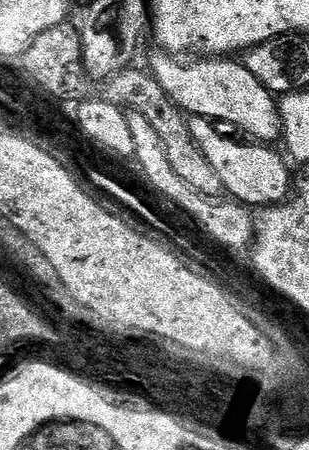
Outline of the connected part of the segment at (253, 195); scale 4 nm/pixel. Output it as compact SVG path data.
M190 116L186 125L192 132L196 146L200 146L200 150L204 152L204 158L208 158L212 170L216 170L216 175L219 176L227 197L254 210L261 210L272 204L281 204L289 197L292 191L292 171L290 172L289 168L291 165L284 159L281 151L280 153L273 152L270 149L273 147L262 142L241 144L240 141L233 140L232 137L225 136L222 132L217 132L217 130L222 130L216 127L215 121L203 116Z

